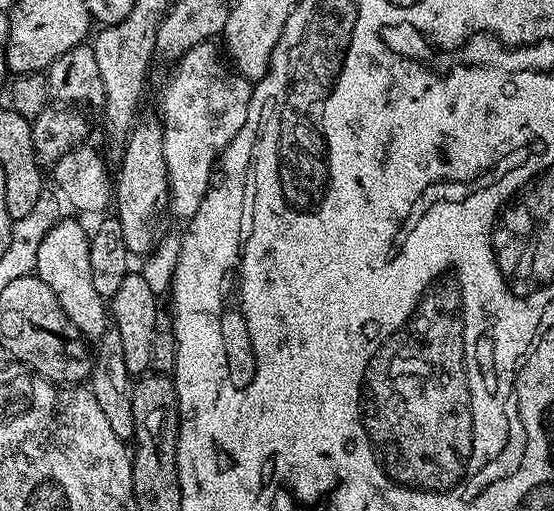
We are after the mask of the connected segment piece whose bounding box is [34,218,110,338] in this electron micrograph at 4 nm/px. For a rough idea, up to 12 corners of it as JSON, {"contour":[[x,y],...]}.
{"contour":[[59,219],[34,272],[81,336],[110,327],[90,278],[89,233]]}

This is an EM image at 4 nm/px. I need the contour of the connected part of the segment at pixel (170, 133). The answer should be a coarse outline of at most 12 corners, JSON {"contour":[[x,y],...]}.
{"contour":[[205,42],[160,96],[166,204],[191,220],[252,101]]}

